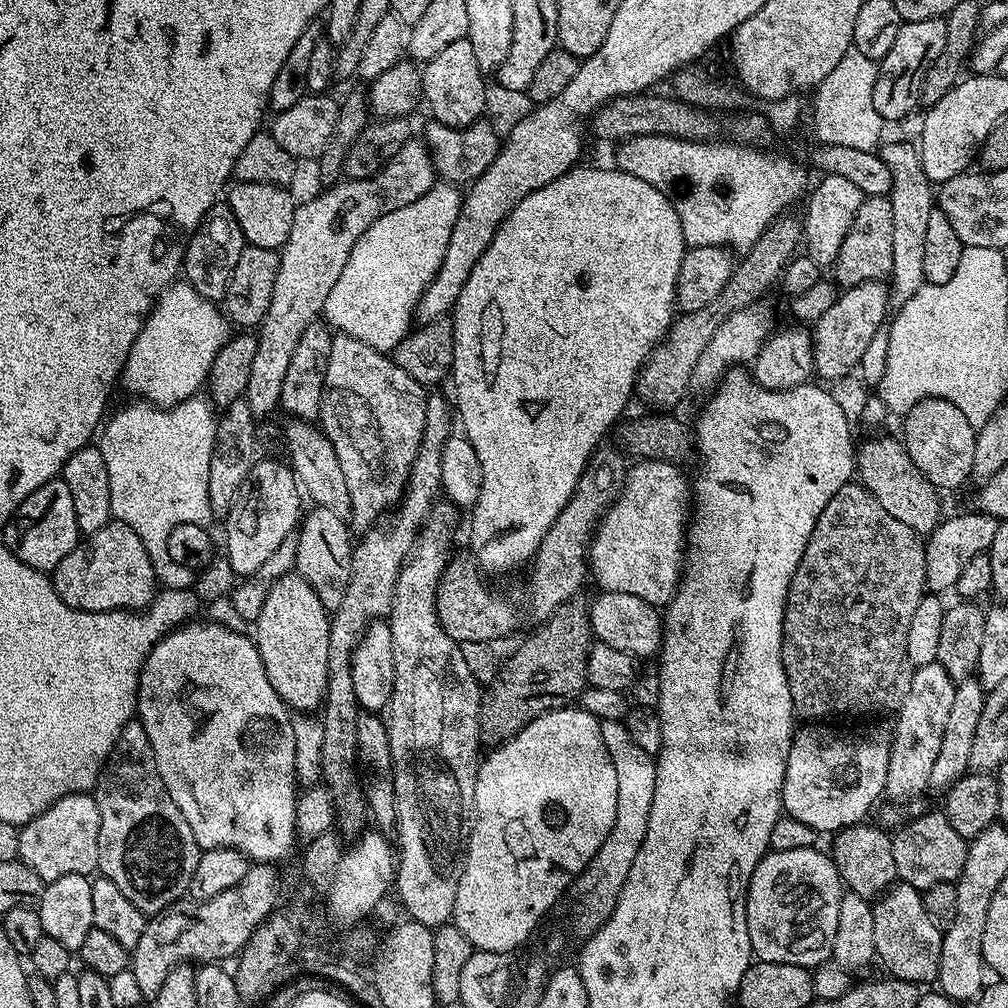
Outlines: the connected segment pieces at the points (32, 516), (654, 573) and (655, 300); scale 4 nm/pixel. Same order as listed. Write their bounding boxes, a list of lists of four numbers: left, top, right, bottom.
[[2,478,82,572],[588,460,690,606],[450,166,686,574]]

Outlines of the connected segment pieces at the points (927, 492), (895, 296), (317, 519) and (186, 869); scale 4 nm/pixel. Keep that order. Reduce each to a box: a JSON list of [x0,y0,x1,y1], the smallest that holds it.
[[856,436,942,534],[878,141,936,307],[295,507,354,610],[94,718,201,914]]

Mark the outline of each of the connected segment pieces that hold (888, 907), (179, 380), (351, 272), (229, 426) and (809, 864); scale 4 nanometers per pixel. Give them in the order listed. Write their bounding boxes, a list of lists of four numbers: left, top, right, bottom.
[[872,882,944,986],[122,282,230,408],[323,182,461,354],[210,398,258,517],[746,847,842,969]]

